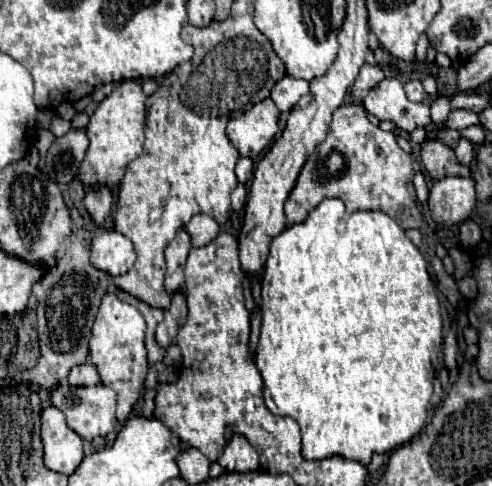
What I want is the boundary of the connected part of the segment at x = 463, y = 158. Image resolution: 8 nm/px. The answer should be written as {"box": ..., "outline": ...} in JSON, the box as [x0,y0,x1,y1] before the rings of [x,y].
{"box":[455,138,473,166],"outline":[[[461,138],[461,140],[457,142],[457,146],[455,146],[455,154],[457,154],[457,160],[459,160],[461,164],[469,166],[471,160],[473,160],[473,144],[471,144],[467,138]]]}

